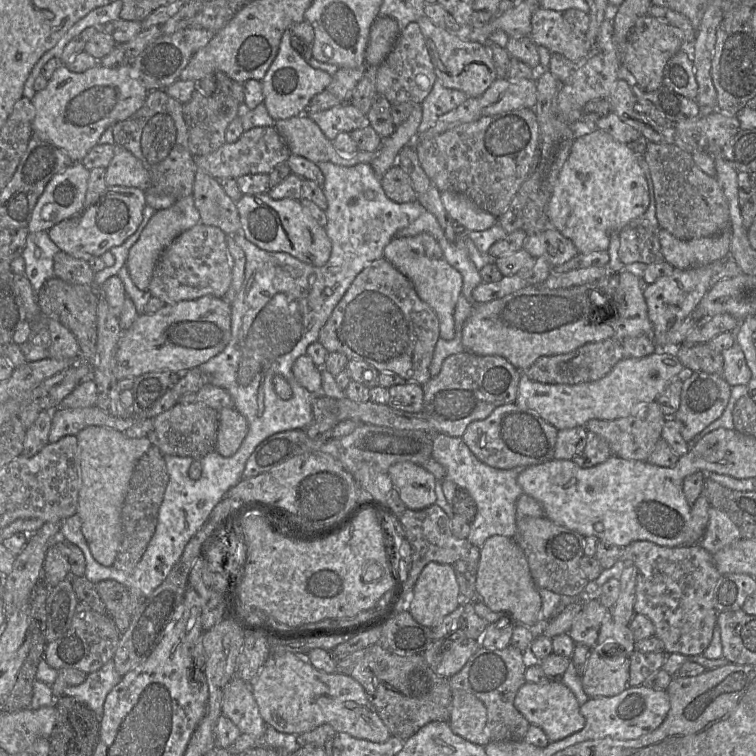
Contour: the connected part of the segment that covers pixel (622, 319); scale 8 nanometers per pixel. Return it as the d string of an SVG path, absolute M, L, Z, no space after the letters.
M623 269L620 272L610 272L605 277L586 284L549 289L543 283L527 286L491 302L473 305L472 313L462 330L464 351L480 356L504 357L514 367L524 372L540 357L566 354L587 343L622 341L626 337L652 335L653 326L643 296L644 287L648 284L644 284L641 278Z

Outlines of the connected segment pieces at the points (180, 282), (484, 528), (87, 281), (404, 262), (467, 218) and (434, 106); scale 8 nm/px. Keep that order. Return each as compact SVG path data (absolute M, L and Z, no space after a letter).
M199 223L176 237L161 254L149 285L152 297L165 304L191 301L203 296L224 298L232 281L232 258L226 234L215 226Z
M445 434L433 435L432 458L446 469L446 478L465 489L473 497L477 513L470 525L467 540L481 548L485 541L494 535L515 538L516 534L516 503L523 494L517 482L521 469L498 469L480 461L469 449L461 437L451 437Z
M59 251L54 256L54 276L70 284L93 285L95 273L88 261L77 259Z
M421 233L393 238L384 248L383 258L411 281L418 297L435 311L439 319L440 337L452 340L455 337L454 311L462 295L463 277L446 261L434 237Z
M441 191L443 205L454 221L468 231L484 231L498 223L498 218L479 208L470 198L451 191Z
M437 78L431 92L420 104L423 115L418 134L433 127L440 116L457 108L467 99L468 96L464 92L444 87L442 81Z

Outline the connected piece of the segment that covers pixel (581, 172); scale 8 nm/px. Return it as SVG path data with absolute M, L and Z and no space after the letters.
M595 127L586 128L581 131L579 136L575 139L571 152L567 161L565 162L557 182L554 186L552 195L547 205L547 217L549 220L549 225L559 231L564 237L570 239L576 246L580 254L587 254L594 251L607 251L610 245L610 238L614 233L620 233L628 223L642 214L644 214L649 207L649 191L648 184L645 179L645 175L638 163L638 154L634 149L625 143L621 143L615 140L610 134L604 132Z

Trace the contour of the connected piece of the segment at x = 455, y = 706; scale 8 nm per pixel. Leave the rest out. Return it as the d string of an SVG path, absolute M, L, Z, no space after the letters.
M452 691L452 706L447 722L456 735L472 743L486 746L492 741L487 730L485 705L466 691Z

